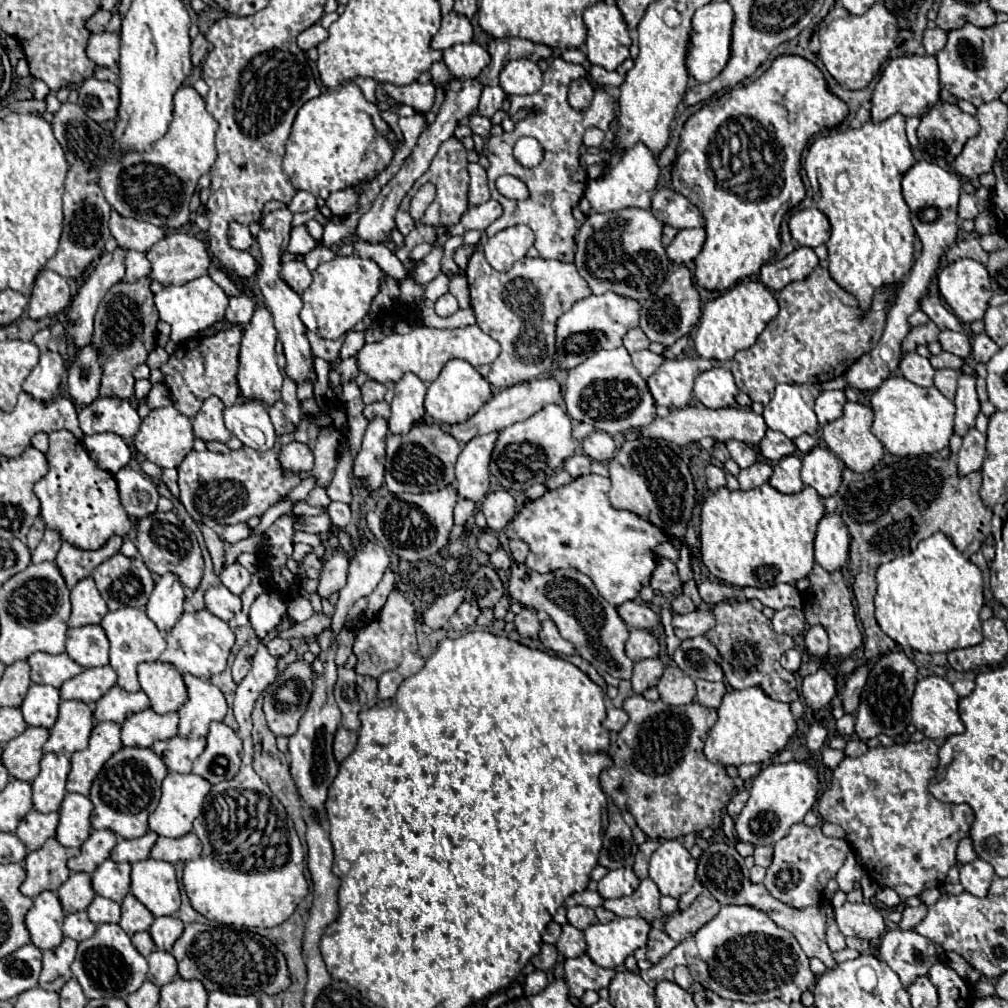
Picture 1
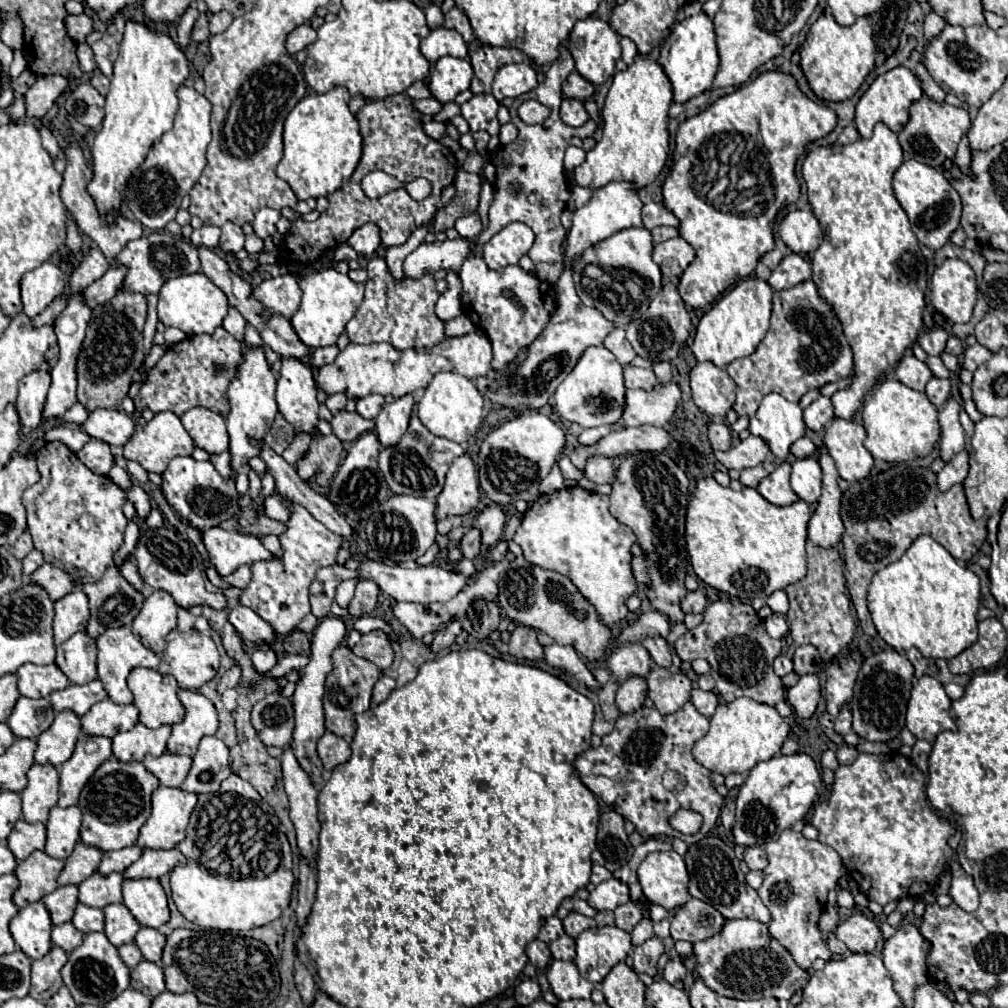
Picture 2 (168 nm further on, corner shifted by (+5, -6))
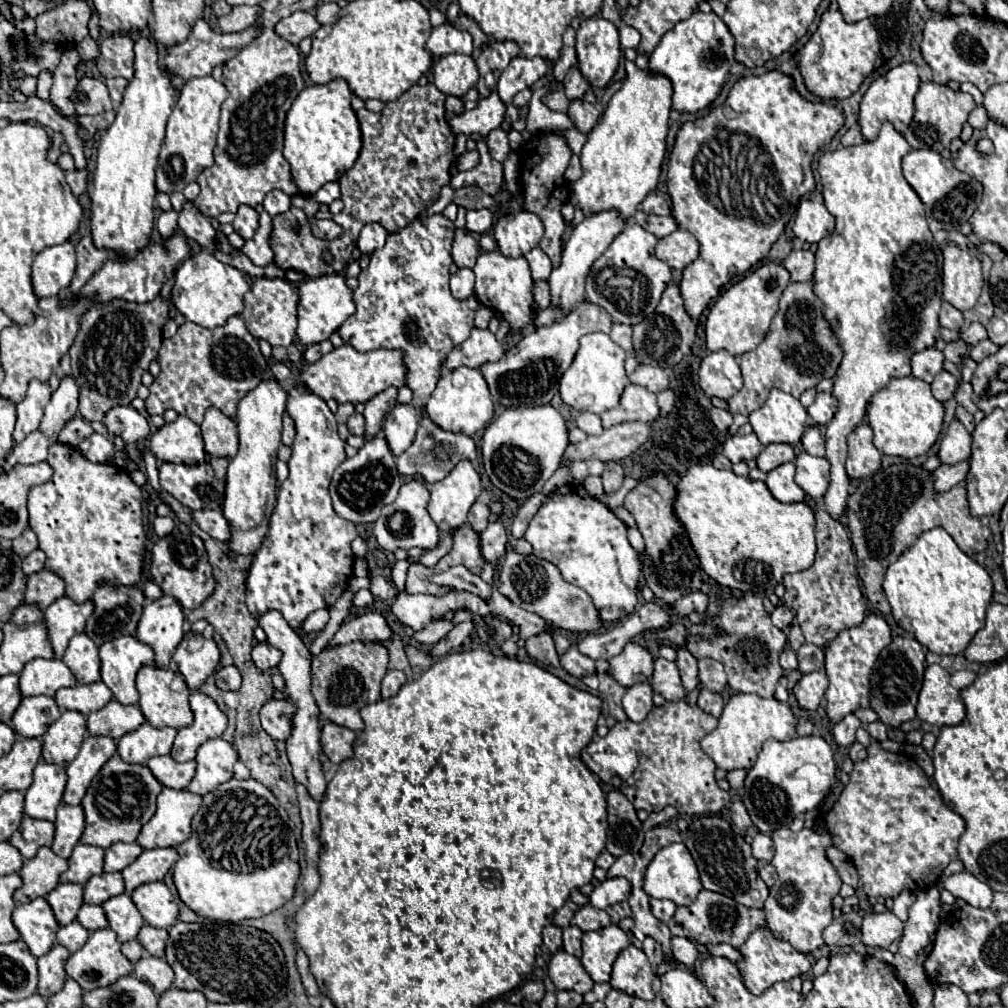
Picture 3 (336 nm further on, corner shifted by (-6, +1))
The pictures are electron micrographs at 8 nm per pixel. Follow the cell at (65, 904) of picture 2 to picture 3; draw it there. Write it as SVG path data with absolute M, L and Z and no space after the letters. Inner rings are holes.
M59 883L51 893L45 895L45 899L55 913L57 923L69 925L77 917L79 907L83 905L83 885L79 885L79 883Z

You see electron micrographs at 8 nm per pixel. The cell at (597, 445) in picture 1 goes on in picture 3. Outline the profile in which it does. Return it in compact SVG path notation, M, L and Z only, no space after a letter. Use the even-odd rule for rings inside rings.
M607 461L601 479L603 479L603 489L605 489L607 495L613 493L613 491L617 491L623 485L623 479L625 479L623 467L619 463L615 463L615 461Z

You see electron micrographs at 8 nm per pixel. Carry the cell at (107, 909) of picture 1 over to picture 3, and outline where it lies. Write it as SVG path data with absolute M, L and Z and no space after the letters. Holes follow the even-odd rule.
M81 905L79 913L77 913L77 921L87 929L87 931L97 931L97 929L105 929L107 917L101 905Z

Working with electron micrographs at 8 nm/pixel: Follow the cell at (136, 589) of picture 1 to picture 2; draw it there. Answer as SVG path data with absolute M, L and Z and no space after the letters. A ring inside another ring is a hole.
M110 566L102 580L98 582L88 582L82 584L84 594L90 600L90 620L86 626L86 634L96 638L98 634L102 634L106 628L114 628L114 626L130 626L132 620L136 618L136 614L140 612L142 604L144 604L144 596L140 590L136 590L132 584L126 582L126 578L120 574L120 570L116 566Z

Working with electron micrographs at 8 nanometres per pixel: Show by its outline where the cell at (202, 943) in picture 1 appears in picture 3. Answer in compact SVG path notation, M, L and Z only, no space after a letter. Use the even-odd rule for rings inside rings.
M181 923L169 929L167 963L175 971L173 985L185 991L201 991L211 1003L259 1003L273 1005L287 991L287 967L279 943L265 931L235 923Z

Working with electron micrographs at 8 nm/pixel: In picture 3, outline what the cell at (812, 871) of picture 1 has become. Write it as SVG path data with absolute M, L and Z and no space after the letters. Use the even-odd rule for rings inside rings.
M777 829L773 835L775 855L771 865L777 869L779 879L771 887L765 901L765 915L769 931L801 953L813 953L825 947L821 931L833 921L831 901L839 893L841 879L837 869L829 863L825 849L831 845L831 835L819 835L813 829L801 829L793 833L789 829Z

